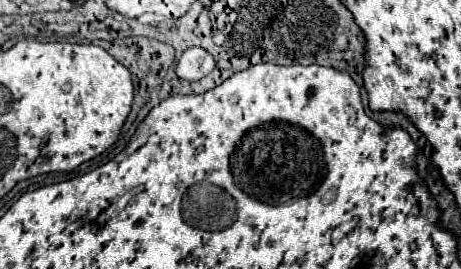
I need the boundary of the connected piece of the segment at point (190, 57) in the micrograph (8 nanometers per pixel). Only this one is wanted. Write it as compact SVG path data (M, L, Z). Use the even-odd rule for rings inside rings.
M188 48L178 60L176 74L182 80L200 80L214 70L214 58L204 48Z

